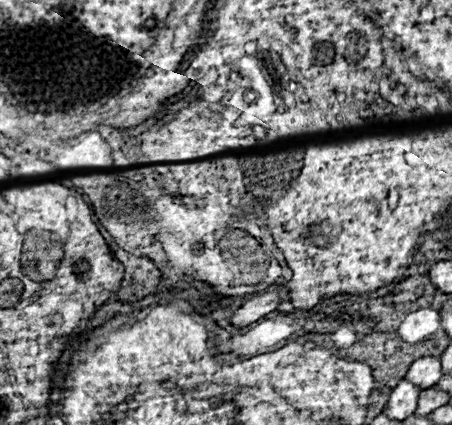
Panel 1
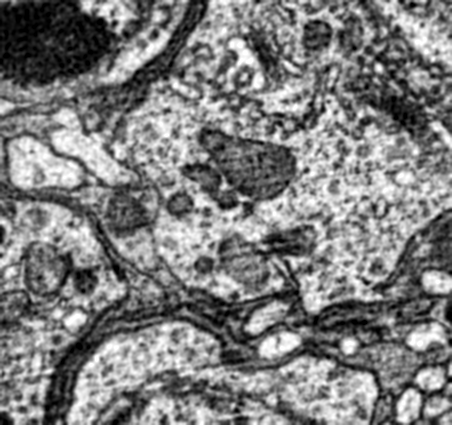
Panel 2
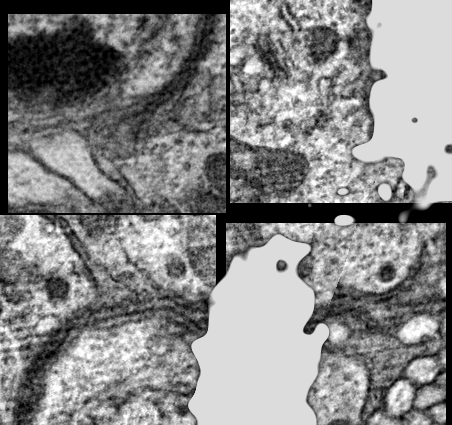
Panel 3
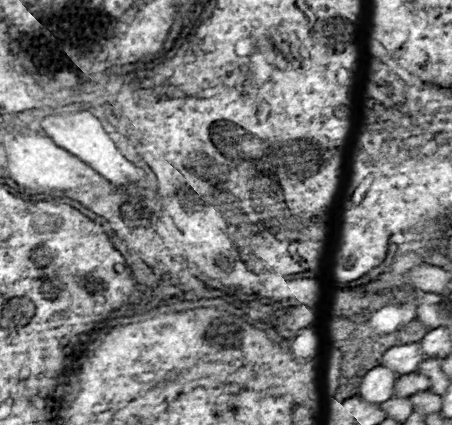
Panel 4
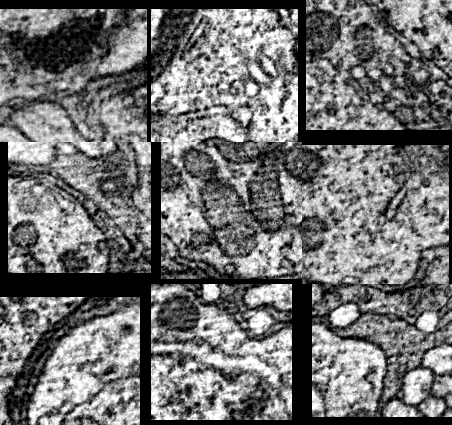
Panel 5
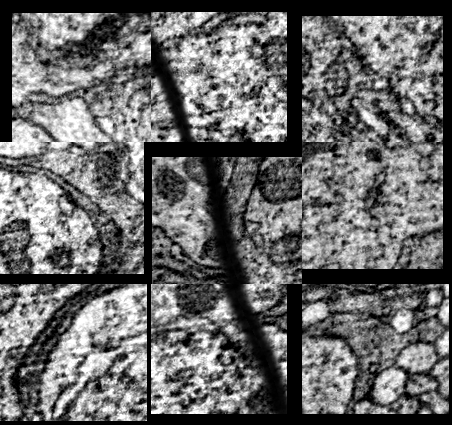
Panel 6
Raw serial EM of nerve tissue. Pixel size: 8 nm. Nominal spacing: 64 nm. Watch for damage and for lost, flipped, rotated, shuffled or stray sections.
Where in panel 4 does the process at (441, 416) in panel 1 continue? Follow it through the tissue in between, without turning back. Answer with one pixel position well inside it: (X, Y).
(428, 403)

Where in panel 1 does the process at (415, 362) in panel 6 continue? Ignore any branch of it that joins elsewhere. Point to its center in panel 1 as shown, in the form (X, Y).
(425, 373)

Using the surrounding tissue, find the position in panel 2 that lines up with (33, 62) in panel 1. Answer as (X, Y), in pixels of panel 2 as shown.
(12, 40)

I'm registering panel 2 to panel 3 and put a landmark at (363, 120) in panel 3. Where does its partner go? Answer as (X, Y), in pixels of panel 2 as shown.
(355, 113)

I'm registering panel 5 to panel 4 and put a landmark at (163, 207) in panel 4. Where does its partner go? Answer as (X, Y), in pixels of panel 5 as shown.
(145, 184)

